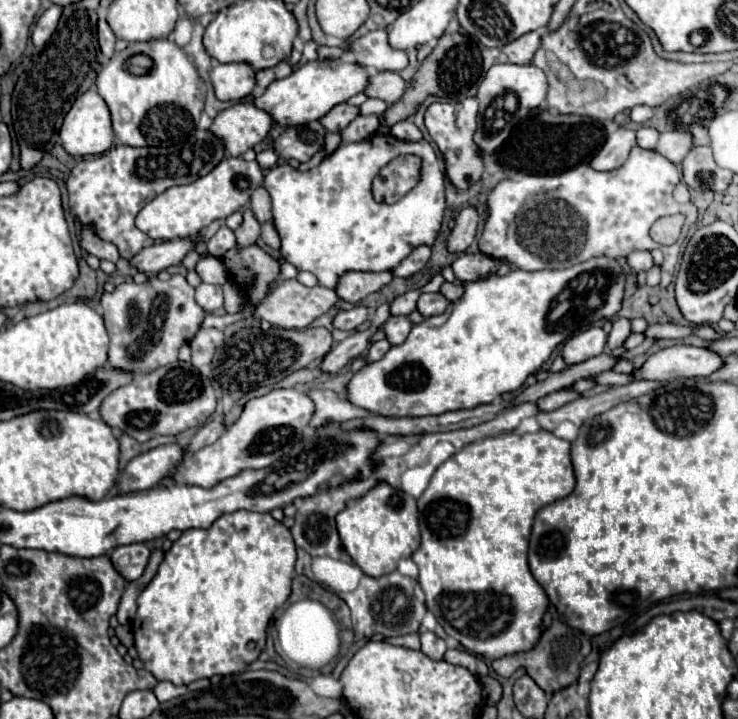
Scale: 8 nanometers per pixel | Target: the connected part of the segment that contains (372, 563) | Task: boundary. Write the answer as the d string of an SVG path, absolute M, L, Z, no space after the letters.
M380 482L368 494L350 500L336 516L336 526L346 552L368 576L384 576L394 572L398 560L412 556L420 546L416 500L386 482Z

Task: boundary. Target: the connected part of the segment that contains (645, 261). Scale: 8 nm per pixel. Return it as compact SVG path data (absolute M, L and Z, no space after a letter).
M634 250L634 252L630 252L628 258L626 258L626 262L628 262L628 266L630 266L632 270L636 270L636 272L646 272L646 270L652 268L652 264L654 264L652 254L646 252L646 250Z

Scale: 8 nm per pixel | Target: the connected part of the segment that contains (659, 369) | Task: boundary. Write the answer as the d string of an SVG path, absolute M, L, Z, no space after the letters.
M672 346L646 358L640 368L634 368L632 380L674 380L708 376L720 368L722 358L698 346Z

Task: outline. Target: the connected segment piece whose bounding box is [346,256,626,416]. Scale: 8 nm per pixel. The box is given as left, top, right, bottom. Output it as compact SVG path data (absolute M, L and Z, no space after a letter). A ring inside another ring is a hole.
M596 256L564 270L526 272L516 268L504 276L492 274L486 280L466 282L464 294L458 300L450 302L442 314L430 316L416 324L402 346L392 346L382 360L368 364L360 372L356 372L348 384L346 398L360 408L380 412L382 416L430 416L490 404L500 394L518 390L530 374L536 374L540 370L540 366L550 358L552 350L574 332L588 328L590 324L596 324L600 320L610 320L614 314L618 314L624 300L624 286L626 276L620 262L606 256ZM580 274L594 274L596 278L604 278L606 282L594 284L592 290L588 288L588 292L584 294L588 312L572 312L572 326L562 326L556 330L550 328L546 318L550 312L550 304L568 286L568 282ZM458 326L470 326L470 346Z

